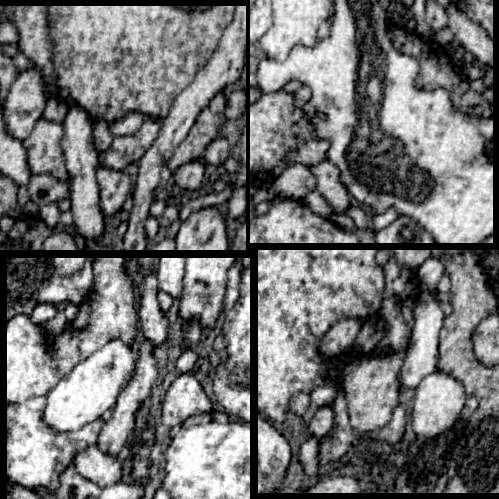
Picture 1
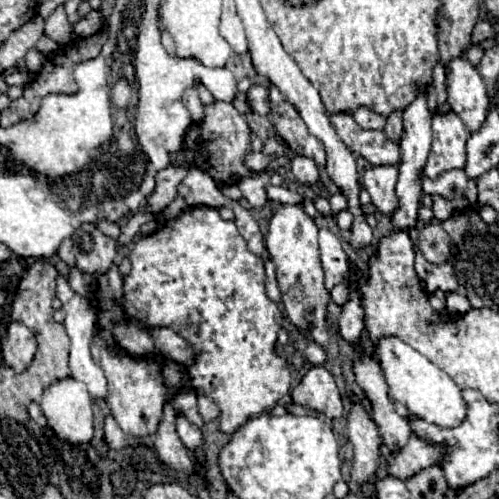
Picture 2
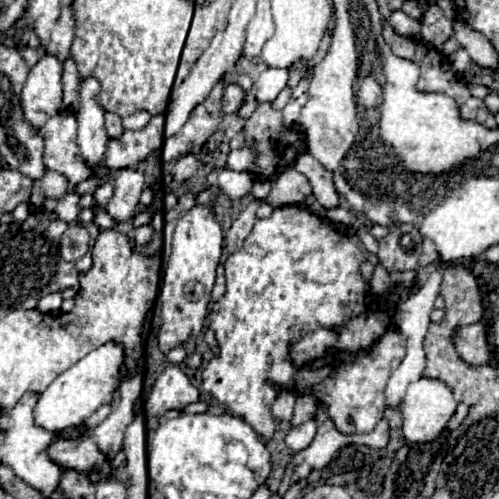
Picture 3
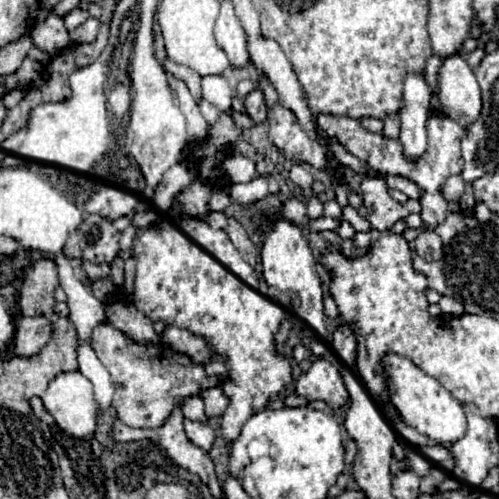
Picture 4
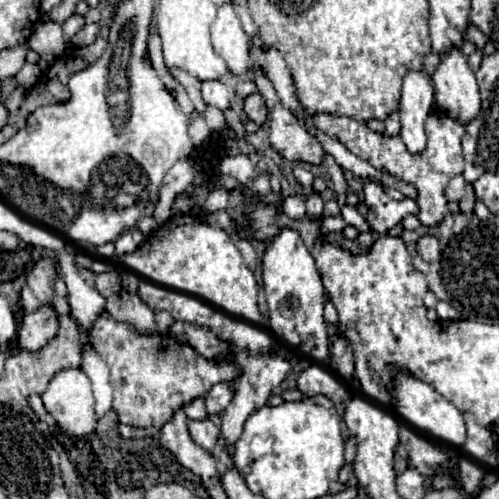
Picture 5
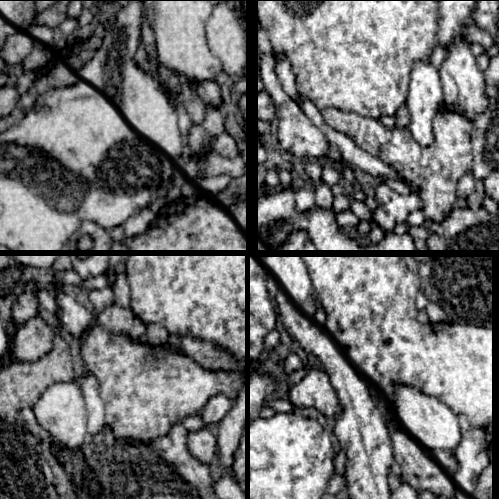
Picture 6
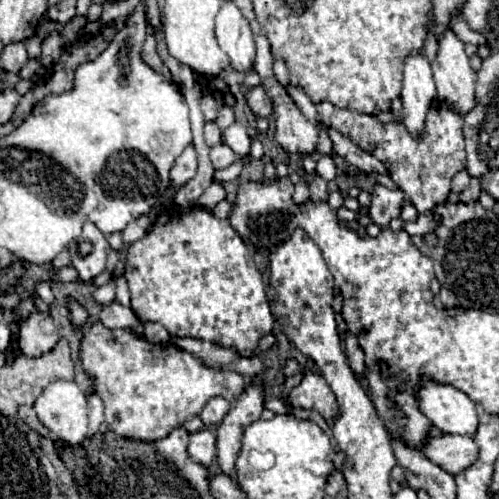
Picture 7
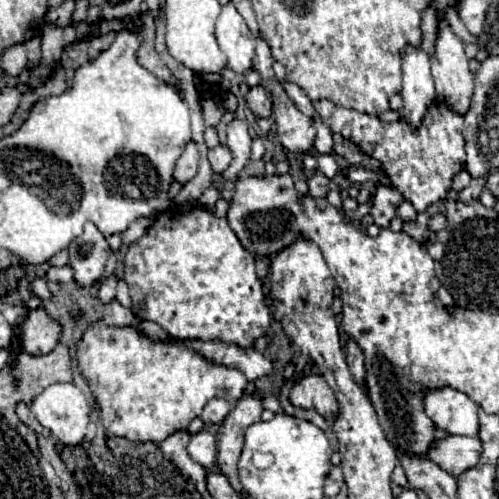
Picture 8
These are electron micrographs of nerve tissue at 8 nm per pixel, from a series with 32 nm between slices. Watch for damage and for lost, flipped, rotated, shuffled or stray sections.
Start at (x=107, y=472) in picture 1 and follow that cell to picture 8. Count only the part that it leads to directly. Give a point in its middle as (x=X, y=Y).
(x=456, y=454)

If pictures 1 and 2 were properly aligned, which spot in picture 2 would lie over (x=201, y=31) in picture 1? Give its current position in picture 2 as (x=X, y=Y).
(x=293, y=25)

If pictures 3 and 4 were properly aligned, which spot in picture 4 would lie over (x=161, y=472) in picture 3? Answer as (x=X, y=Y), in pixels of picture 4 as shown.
(x=331, y=466)

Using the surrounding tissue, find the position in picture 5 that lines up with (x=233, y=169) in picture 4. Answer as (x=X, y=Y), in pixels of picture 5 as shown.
(x=234, y=168)

